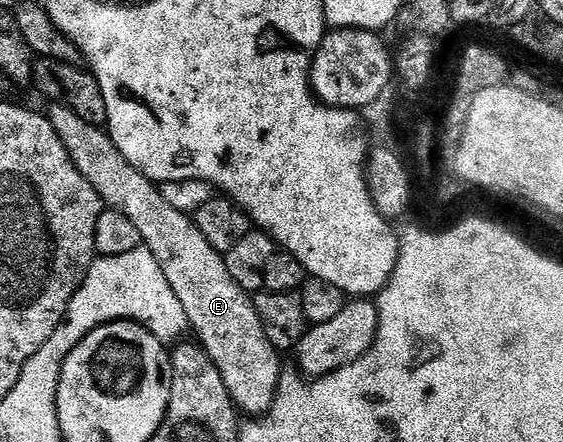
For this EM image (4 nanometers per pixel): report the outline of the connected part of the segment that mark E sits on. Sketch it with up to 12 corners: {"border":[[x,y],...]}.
{"border":[[67,106],[53,128],[137,227],[236,407],[268,414],[281,354],[192,215]]}

